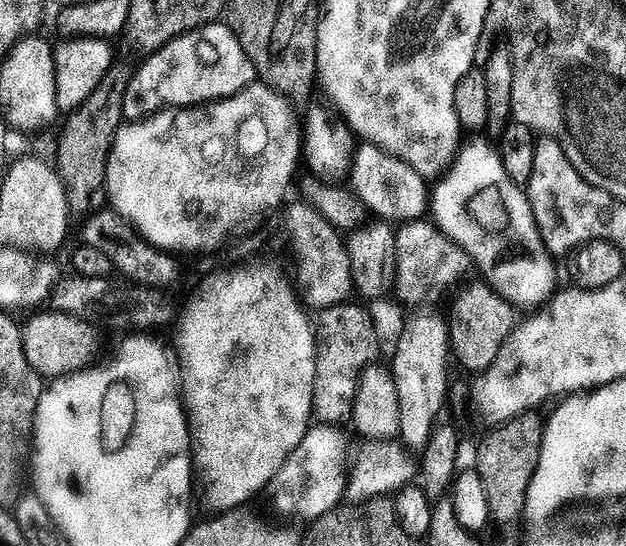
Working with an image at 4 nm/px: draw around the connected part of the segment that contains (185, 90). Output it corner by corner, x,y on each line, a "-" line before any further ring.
209,23
190,33
184,33
168,45
163,45
145,61
148,62
133,75
132,82
127,82
126,85
123,116
132,123
142,122
161,111
187,109
214,101
224,101
227,97
233,97
235,93
241,93
258,77
254,63
250,63
246,51
242,51
242,43
224,23

